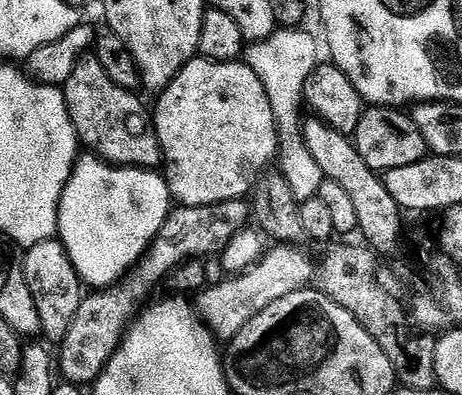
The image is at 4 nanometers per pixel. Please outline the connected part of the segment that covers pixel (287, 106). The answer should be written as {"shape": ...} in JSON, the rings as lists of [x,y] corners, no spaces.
{"shape":[[[278,27],[270,37],[247,44],[244,49],[244,64],[256,71],[274,116],[279,143],[278,169],[287,179],[299,203],[317,196],[326,180],[320,165],[316,164],[310,149],[306,147],[303,133],[304,83],[308,83],[308,75],[312,75],[312,71],[320,63],[318,45],[320,49],[319,38],[317,41],[312,34],[305,33],[302,27]]]}

